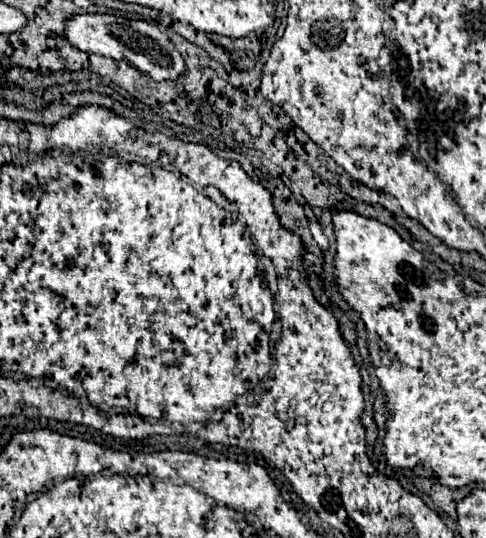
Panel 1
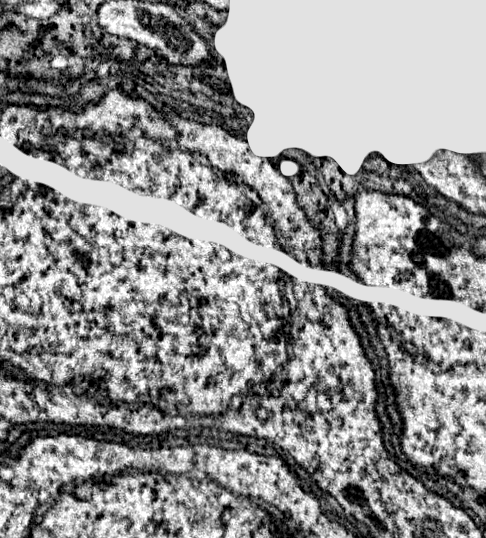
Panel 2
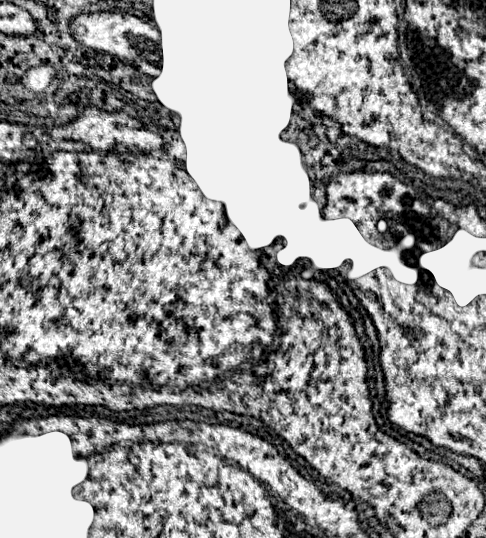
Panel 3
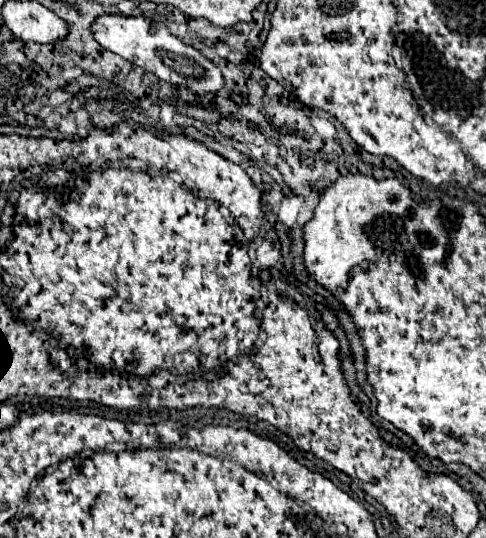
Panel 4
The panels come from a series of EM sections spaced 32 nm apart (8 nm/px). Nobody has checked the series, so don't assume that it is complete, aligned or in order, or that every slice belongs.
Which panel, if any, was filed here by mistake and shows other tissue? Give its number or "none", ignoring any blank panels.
none

